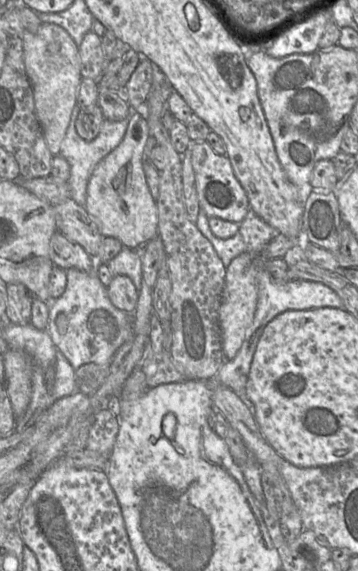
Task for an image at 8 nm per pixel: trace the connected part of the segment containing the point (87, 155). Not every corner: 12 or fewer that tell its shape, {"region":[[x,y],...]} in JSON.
{"region":[[75,103],[59,154],[70,166],[70,197],[85,206],[90,176],[122,141],[129,117],[105,119],[85,141],[76,132]]}

